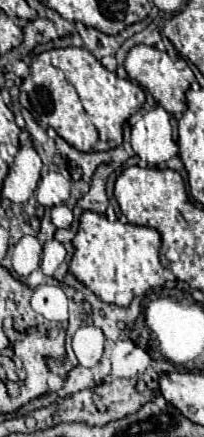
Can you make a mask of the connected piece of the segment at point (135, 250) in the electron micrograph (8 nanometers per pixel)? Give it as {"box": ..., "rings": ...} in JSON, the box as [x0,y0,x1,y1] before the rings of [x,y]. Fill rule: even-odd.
{"box":[69,212,165,306],"rings":[[[83,212],[79,220],[79,232],[73,238],[73,246],[75,254],[69,266],[71,274],[75,274],[77,280],[93,290],[103,302],[129,306],[135,296],[165,284],[165,268],[159,262],[161,234],[155,228],[121,224],[119,220],[111,222],[107,216]]]}

